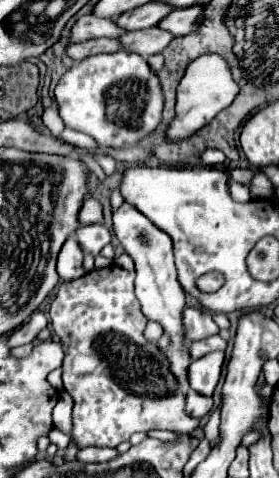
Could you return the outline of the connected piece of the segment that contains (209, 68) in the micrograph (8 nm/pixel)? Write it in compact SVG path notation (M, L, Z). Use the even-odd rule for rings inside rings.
M203 54L197 60L193 60L185 76L181 78L177 86L177 104L175 104L175 116L169 122L165 130L165 138L169 142L181 142L191 136L195 136L201 128L205 128L223 108L227 108L239 94L239 84L235 82L231 68L219 54Z

